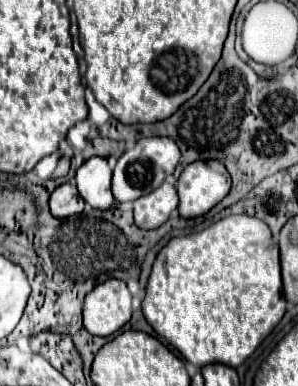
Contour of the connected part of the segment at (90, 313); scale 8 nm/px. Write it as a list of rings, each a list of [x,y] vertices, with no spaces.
[[[107,279],[83,299],[83,327],[91,335],[107,337],[131,319],[131,293],[119,279]]]

